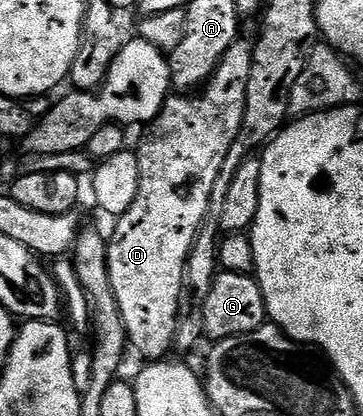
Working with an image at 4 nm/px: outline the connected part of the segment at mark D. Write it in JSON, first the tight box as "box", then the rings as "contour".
{"box":[108,41,254,360],"contour":[[[244,41],[230,44],[212,78],[204,83],[199,92],[191,96],[169,96],[158,117],[145,129],[148,131],[140,147],[134,150],[140,169],[138,196],[128,211],[115,219],[116,231],[108,242],[108,275],[116,303],[122,312],[122,320],[126,324],[131,349],[137,350],[144,360],[167,359],[176,344],[180,297],[184,292],[184,270],[188,267],[188,257],[200,233],[200,225],[204,223],[210,196],[214,192],[214,180],[218,180],[222,164],[226,164],[230,144],[234,144],[242,128],[254,49],[251,41]]]}

